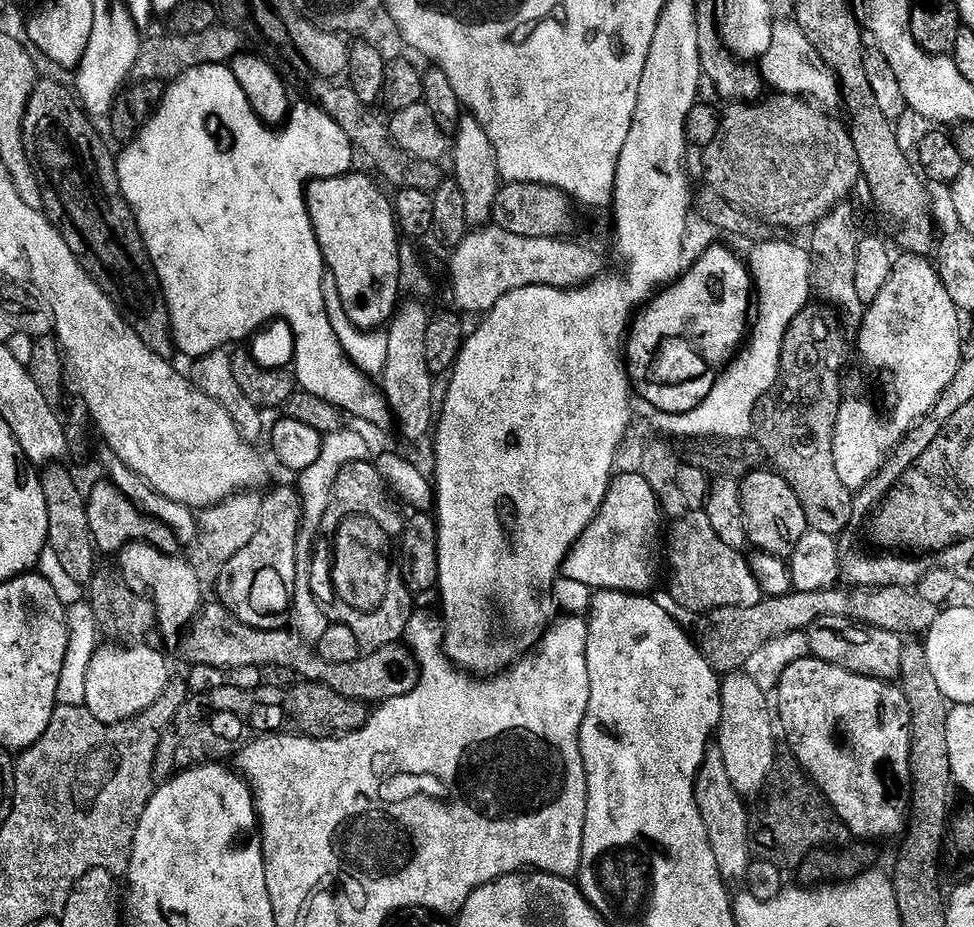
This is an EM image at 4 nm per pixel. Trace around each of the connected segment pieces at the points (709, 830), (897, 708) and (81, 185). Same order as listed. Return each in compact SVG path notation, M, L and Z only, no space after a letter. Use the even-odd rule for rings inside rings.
M709 747L704 753L704 761L698 771L696 771L696 805L702 814L702 822L706 822L706 834L710 842L710 850L714 850L714 862L718 862L718 870L725 881L743 881L746 870L752 865L754 859L752 855L752 838L750 835L750 812L744 809L745 801L740 793L734 790L730 782L730 774L726 774L726 762L722 762L722 754L719 747Z
M815 658L794 662L782 674L774 700L780 703L778 724L788 735L787 747L819 788L825 801L832 805L835 819L864 842L879 841L879 836L899 837L906 827L906 805L910 800L910 730L908 703L904 692L892 682L849 675L838 666Z
M41 79L24 116L24 149L44 195L44 208L60 208L59 230L64 235L66 246L70 246L76 261L83 266L84 273L105 292L110 302L120 311L122 319L132 327L134 334L138 334L138 338L142 338L146 347L158 354L158 358L171 361L172 355L177 355L178 349L172 336L170 310L152 259L144 249L136 219L132 217L130 206L120 192L116 156L108 153L103 138L92 125L95 123L86 115L77 97L69 92L52 80Z

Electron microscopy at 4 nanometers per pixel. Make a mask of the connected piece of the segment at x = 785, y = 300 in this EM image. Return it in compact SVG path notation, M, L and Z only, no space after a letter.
M773 238L765 239L763 242L757 243L756 248L752 252L752 260L750 259L750 271L752 273L752 279L754 281L754 323L751 325L750 331L746 336L746 343L736 352L734 359L725 367L721 372L719 378L716 380L716 385L710 390L710 394L698 405L694 410L689 412L659 412L654 406L650 406L646 403L641 403L638 408L638 416L644 420L649 420L654 427L660 432L669 432L670 435L676 436L675 438L687 438L689 436L725 436L726 438L742 438L743 436L751 437L752 431L752 415L756 412L756 403L761 400L767 392L776 385L776 380L780 377L780 355L782 354L782 342L784 341L784 335L786 330L790 330L790 322L794 322L796 317L803 308L809 307L810 297L813 295L811 286L811 258L809 256L809 249L802 246L799 248L796 244L791 244L788 240L772 240Z

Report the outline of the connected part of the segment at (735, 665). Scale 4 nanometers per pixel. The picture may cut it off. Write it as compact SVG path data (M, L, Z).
M829 586L817 592L791 591L787 596L769 596L754 606L726 606L703 613L704 625L698 635L700 653L710 662L710 666L717 674L731 674L741 671L750 662L751 656L762 650L766 642L774 642L774 638L786 638L786 634L795 632L807 633L810 625L818 622L818 618L846 618L855 620L857 624L865 624L878 630L890 630L901 638L920 638L934 626L937 605L926 602L915 591L907 588L883 586Z

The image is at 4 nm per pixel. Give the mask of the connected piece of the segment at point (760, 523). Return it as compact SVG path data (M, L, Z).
M775 470L752 472L740 481L740 505L748 531L748 544L753 549L781 558L791 557L792 552L810 531L808 519L798 502L798 494Z

